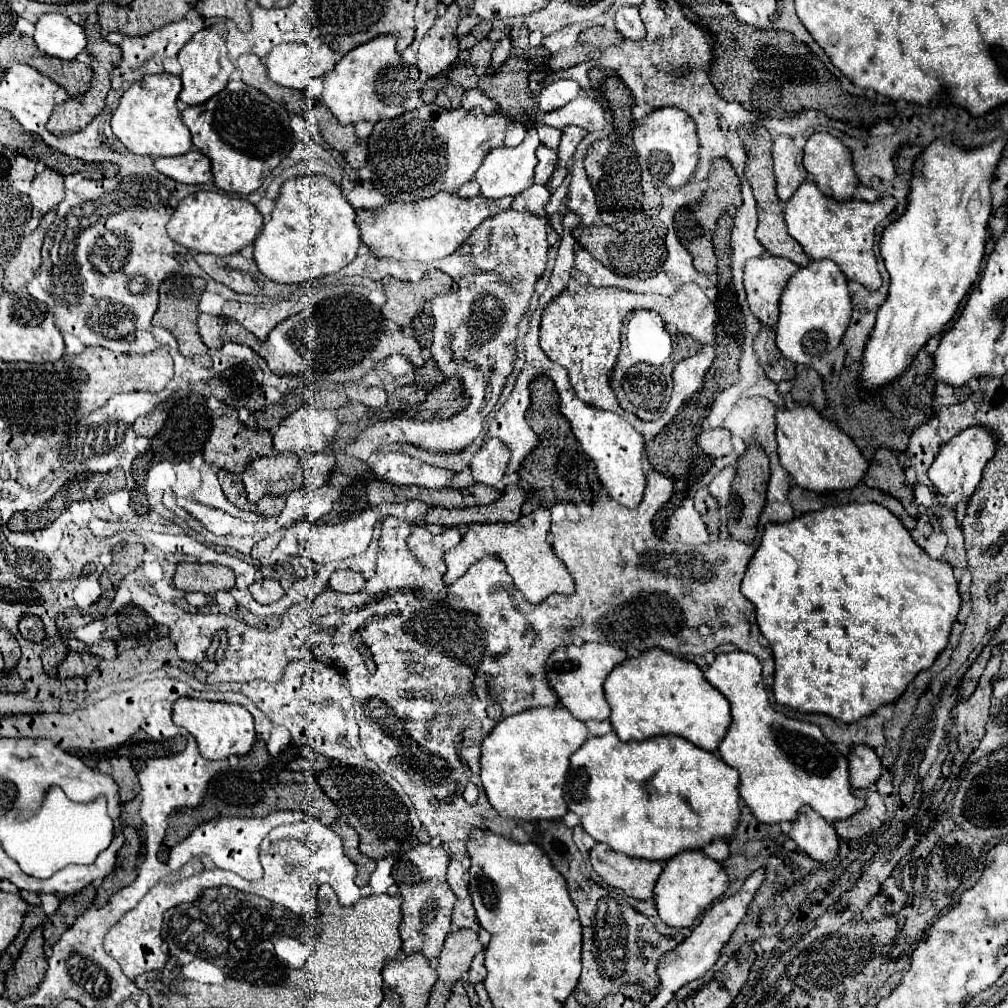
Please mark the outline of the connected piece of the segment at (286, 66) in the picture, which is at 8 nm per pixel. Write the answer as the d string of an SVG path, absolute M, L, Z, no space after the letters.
M311 24L311 30L309 30L309 38L305 42L283 42L279 46L275 46L269 56L267 56L267 74L273 82L281 84L281 86L287 86L287 88L299 88L299 90L305 90L307 96L311 98L320 99L323 92L322 77L327 70L331 70L337 62L335 62L335 54L333 50L323 44L324 42L317 38L319 37L319 30L313 28Z

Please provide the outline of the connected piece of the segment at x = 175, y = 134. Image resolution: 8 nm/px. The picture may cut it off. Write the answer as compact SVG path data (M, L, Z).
M169 72L149 74L121 96L117 110L111 116L113 134L131 150L133 154L147 156L179 156L193 148L189 128L181 120L181 112L177 110L177 96L181 92L181 78Z

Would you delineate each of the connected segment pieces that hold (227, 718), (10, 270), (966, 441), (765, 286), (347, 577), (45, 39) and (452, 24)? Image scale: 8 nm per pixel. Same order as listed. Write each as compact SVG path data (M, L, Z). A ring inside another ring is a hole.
M183 696L173 706L173 722L191 732L199 744L199 752L207 760L223 760L231 754L247 754L255 742L253 716L247 708L235 702L211 702Z
M39 227L36 230L39 230L39 233L33 231L23 237L15 256L3 264L7 292L17 292L27 286L27 282L35 277L35 272L41 266L43 236L47 234L47 228Z
M975 426L963 430L953 440L949 440L945 446L941 446L935 462L929 468L929 478L935 486L939 504L951 506L951 508L955 508L959 502L967 504L977 484L981 482L981 472L985 464L989 462L989 458L993 456L993 452L995 452L995 438L991 436L991 432L983 428L975 428Z
M763 254L763 258L751 258L745 266L743 284L751 312L767 326L775 328L779 316L779 296L797 270L797 264L783 256Z
M335 570L329 578L329 588L337 592L359 592L365 586L365 578L353 570Z
M43 14L35 24L33 40L41 52L63 60L73 60L87 46L83 28L63 14Z
M453 2L447 6L447 12L439 16L439 20L431 26L425 38L419 44L419 60L417 68L435 76L447 70L459 54L459 38L455 34L459 22L459 6Z

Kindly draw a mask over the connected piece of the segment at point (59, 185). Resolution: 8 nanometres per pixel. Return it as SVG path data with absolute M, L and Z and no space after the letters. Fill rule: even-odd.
M45 168L41 174L37 174L31 182L29 198L33 206L33 214L41 218L45 212L53 210L65 196L65 186L63 186L63 176L57 174L55 170Z

